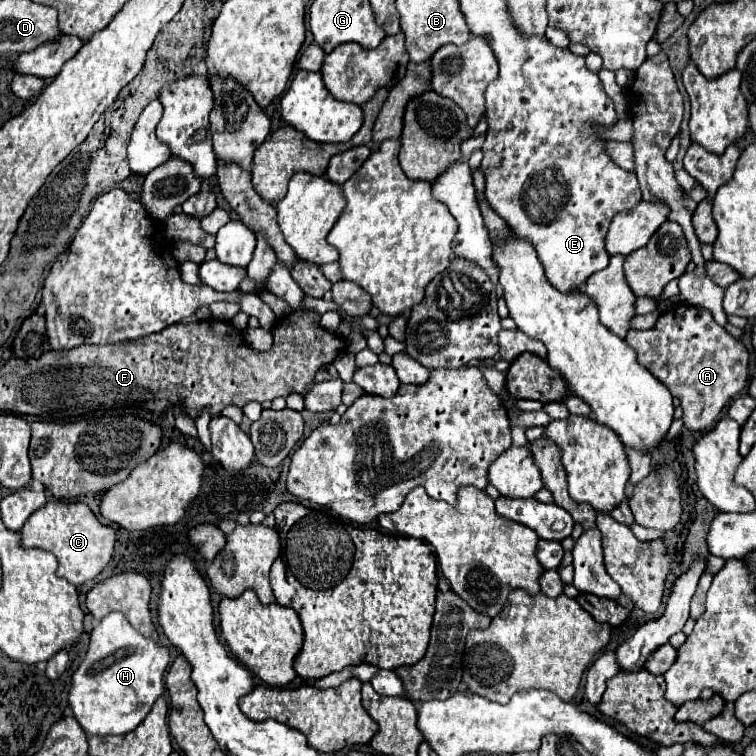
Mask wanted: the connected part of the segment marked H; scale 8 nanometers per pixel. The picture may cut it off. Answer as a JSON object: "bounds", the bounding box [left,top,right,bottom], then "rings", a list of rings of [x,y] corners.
{"bounds":[70,612,170,736],"rings":[[[120,612],[108,614],[104,620],[100,620],[92,634],[90,634],[90,646],[86,652],[86,658],[78,666],[78,670],[72,676],[72,688],[70,688],[70,708],[74,710],[74,716],[82,730],[88,736],[100,734],[126,734],[132,732],[152,710],[152,704],[162,696],[164,692],[164,672],[170,664],[170,652],[166,646],[158,646],[154,640],[144,638],[138,634],[136,628],[124,618]]]}

